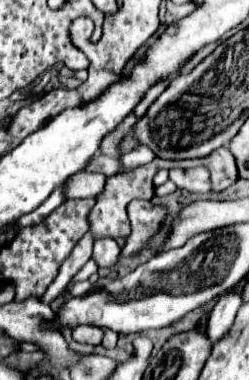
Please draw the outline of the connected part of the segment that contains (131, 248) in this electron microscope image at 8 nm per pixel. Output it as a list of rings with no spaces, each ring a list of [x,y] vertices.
[[[133,200],[127,206],[127,212],[129,212],[133,232],[131,232],[131,236],[125,238],[121,256],[135,256],[145,246],[149,246],[151,238],[163,226],[163,222],[167,218],[167,206],[157,206],[151,200]]]

